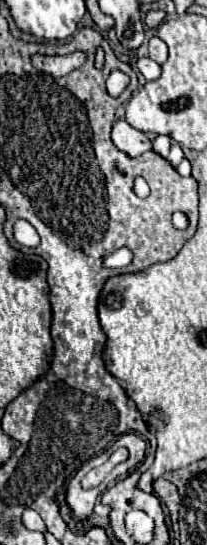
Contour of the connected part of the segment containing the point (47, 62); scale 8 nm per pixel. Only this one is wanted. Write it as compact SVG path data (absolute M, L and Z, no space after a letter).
M79 51L65 55L65 57L49 57L49 55L35 55L33 57L33 65L39 71L45 71L53 77L63 77L63 75L71 73L73 69L81 67L83 63L85 63L85 55L81 55Z

